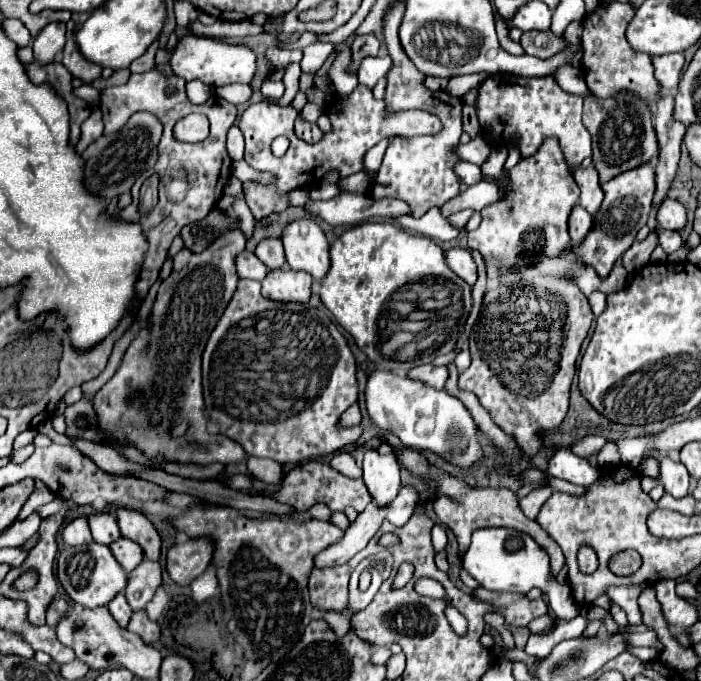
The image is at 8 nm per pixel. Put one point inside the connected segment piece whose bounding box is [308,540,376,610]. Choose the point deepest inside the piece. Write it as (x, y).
(328, 587)

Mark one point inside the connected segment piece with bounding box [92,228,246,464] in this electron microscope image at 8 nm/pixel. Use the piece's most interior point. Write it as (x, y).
(164, 363)

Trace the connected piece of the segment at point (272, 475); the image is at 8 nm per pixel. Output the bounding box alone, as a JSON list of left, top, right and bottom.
[248,458,282,484]

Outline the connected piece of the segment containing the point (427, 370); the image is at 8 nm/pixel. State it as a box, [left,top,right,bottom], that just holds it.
[408,364,448,390]

